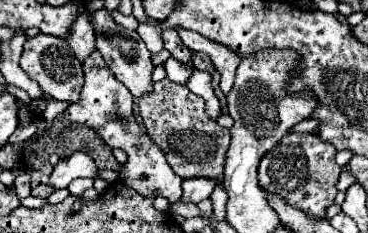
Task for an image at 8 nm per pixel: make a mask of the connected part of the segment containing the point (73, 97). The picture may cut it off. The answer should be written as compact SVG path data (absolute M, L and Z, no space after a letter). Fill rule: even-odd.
M37 34L35 38L29 38L25 42L25 50L21 56L21 68L51 98L59 102L67 102L67 104L73 104L79 100L79 92L83 86L83 66L77 60L75 52L69 48L67 40L53 38L49 34Z

